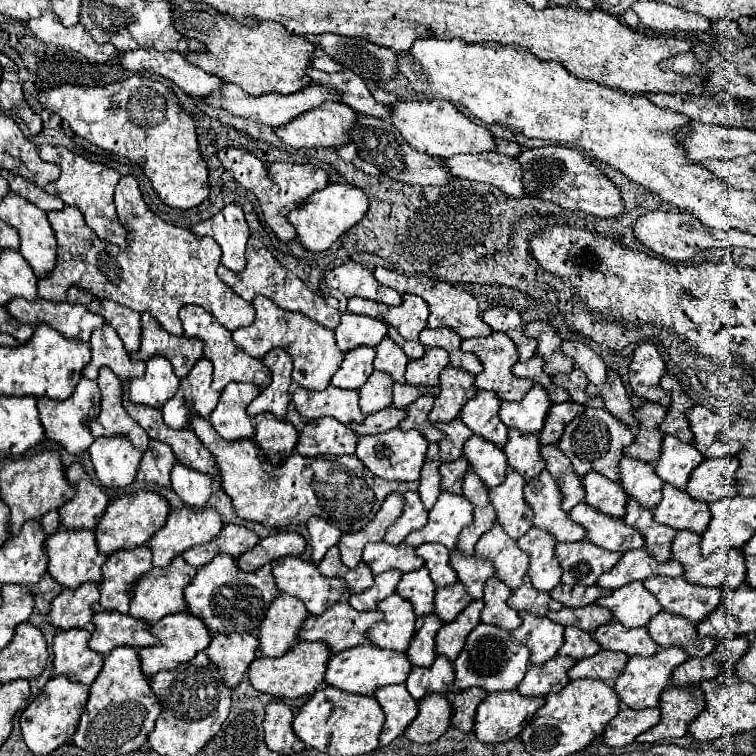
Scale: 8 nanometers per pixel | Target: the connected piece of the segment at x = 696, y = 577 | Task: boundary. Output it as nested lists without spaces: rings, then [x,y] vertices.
[[[678,532],[674,536],[670,560],[676,560],[684,566],[684,578],[690,584],[716,588],[726,582],[732,582],[734,586],[744,584],[744,556],[740,556],[740,550],[732,548],[728,552],[702,556],[700,536],[694,532]]]

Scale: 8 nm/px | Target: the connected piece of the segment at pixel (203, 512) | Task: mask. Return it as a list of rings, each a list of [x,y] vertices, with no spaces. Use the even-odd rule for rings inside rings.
[[[180,508],[180,510],[172,510],[166,518],[166,524],[150,538],[148,542],[148,548],[152,550],[152,564],[154,568],[166,568],[174,556],[186,552],[188,548],[192,546],[198,546],[198,544],[206,544],[208,540],[214,540],[222,530],[222,522],[220,522],[220,516],[216,510],[212,508]]]

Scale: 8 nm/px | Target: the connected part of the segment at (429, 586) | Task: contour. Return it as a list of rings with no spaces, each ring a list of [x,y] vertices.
[[[420,568],[418,572],[402,574],[396,594],[400,594],[412,604],[416,616],[426,616],[434,610],[436,586],[432,584],[432,578],[428,576],[426,568]]]

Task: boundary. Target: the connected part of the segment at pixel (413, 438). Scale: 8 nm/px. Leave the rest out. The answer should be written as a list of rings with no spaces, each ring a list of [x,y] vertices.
[[[394,428],[392,432],[384,432],[384,434],[362,436],[356,446],[356,456],[378,478],[412,482],[412,480],[418,480],[420,476],[420,468],[424,464],[426,450],[428,450],[428,440],[424,436],[420,436],[418,432],[402,432],[400,428]]]

